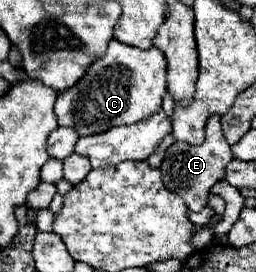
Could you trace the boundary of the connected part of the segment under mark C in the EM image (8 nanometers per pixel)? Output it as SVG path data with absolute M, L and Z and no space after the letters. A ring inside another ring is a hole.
M116 39L108 43L106 55L96 59L86 75L56 99L56 117L62 127L72 127L80 137L98 135L116 125L144 121L162 109L166 95L166 59L156 47L138 49Z

